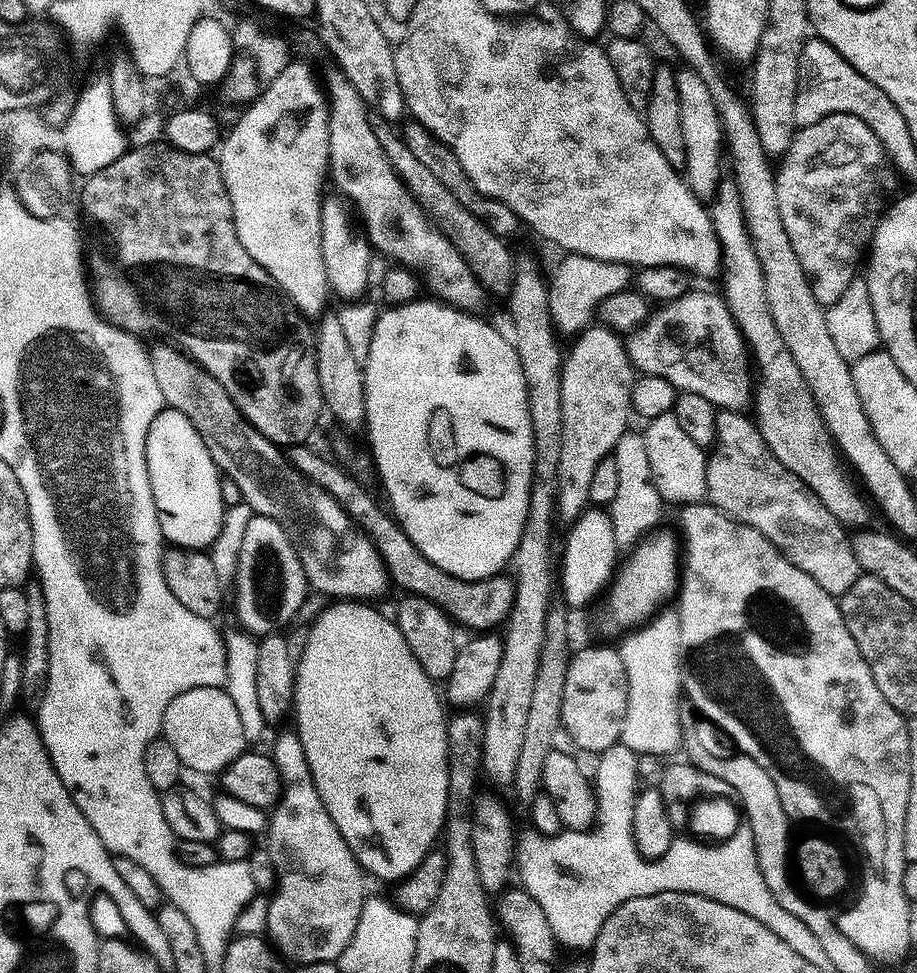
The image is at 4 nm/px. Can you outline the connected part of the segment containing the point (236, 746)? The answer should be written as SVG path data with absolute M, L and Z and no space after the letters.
M199 688L174 698L164 715L162 736L178 750L178 758L182 758L189 773L201 772L204 776L223 774L250 744L243 732L241 715L224 688Z

